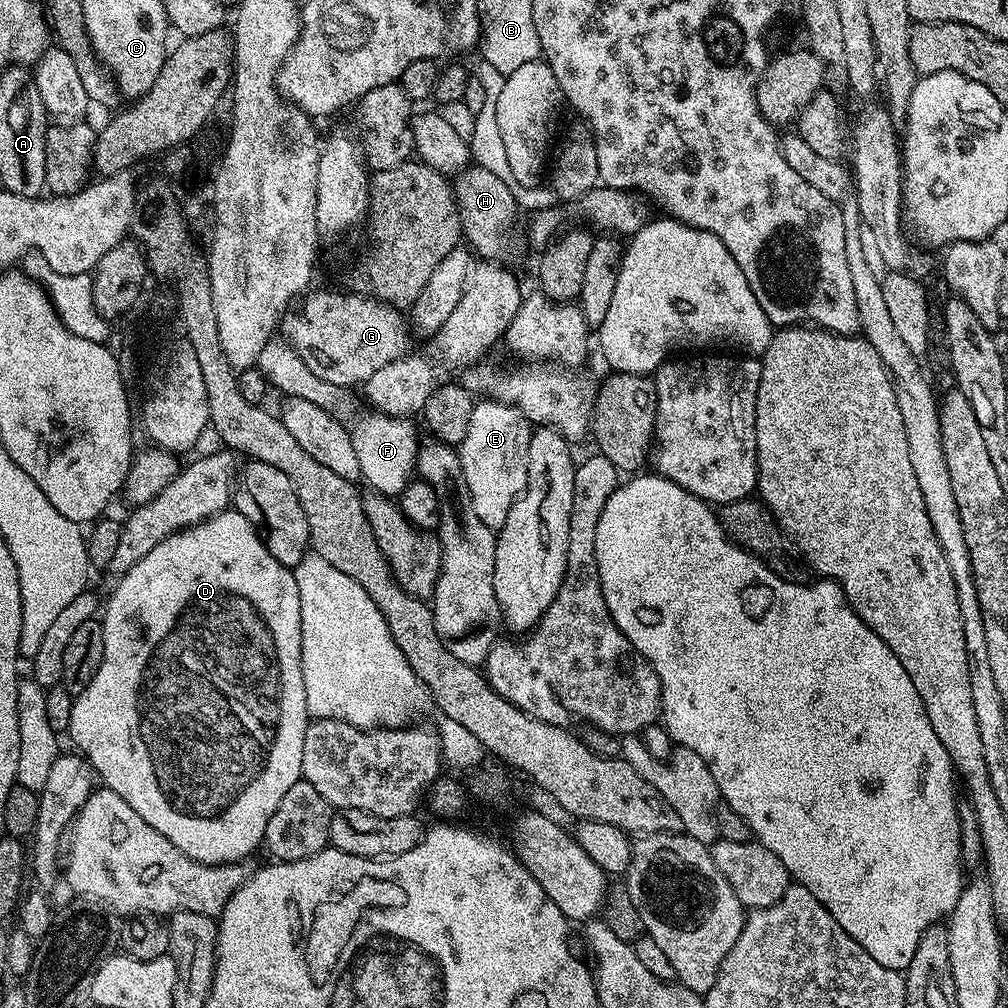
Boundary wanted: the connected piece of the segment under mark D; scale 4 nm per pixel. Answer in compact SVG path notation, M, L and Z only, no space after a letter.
M225 510L219 516L214 516L202 524L195 524L192 528L186 528L175 536L165 538L158 546L154 546L154 550L150 550L150 554L143 556L121 580L115 581L113 588L116 589L113 590L108 605L105 608L103 605L102 608L104 626L102 666L98 666L98 674L94 674L94 682L90 682L90 686L86 686L86 690L82 690L82 694L74 697L67 735L72 736L73 742L80 747L77 748L79 755L88 761L93 773L99 779L100 776L104 779L101 780L103 787L109 788L114 794L118 794L118 798L125 800L134 810L134 814L138 814L138 818L142 818L142 822L154 826L154 830L158 830L158 834L162 834L162 838L170 838L170 842L174 842L174 846L178 846L178 850L182 850L182 854L186 854L203 864L239 864L247 861L247 856L256 847L259 849L263 845L266 822L270 822L270 814L274 814L274 810L278 810L278 802L282 802L286 790L290 790L290 786L294 786L294 782L302 779L302 742L306 738L310 717L306 706L306 686L302 682L302 666L300 665L302 662L302 614L300 613L298 586L293 569L282 566L273 558L270 550L266 550L266 546L260 540L256 527L242 513L235 510Z

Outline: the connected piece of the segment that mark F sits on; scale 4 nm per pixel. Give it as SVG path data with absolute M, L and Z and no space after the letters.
M368 410L365 416L350 424L352 445L358 454L358 466L363 483L368 483L373 493L389 498L399 497L416 472L416 453L422 443L416 437L411 419L403 416L387 416L385 412Z

